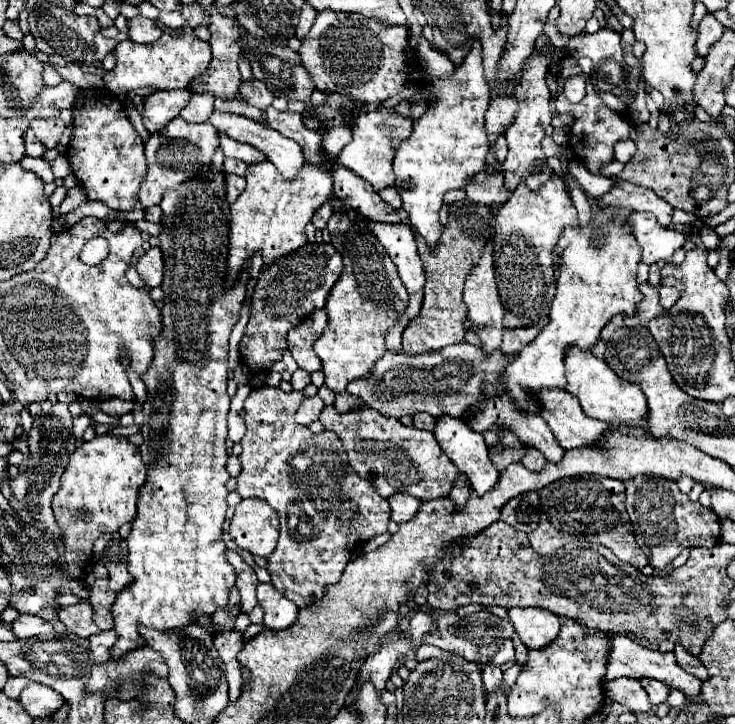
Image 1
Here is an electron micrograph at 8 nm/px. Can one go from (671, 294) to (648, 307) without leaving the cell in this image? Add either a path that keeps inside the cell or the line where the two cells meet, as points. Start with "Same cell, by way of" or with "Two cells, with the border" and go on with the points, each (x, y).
Two cells, with the border (658, 287), (660, 304), (662, 305), (664, 311)

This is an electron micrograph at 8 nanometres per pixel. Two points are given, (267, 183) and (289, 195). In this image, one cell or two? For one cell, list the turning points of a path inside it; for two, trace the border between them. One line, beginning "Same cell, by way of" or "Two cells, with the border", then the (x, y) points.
Same cell, by way of (280, 187)

